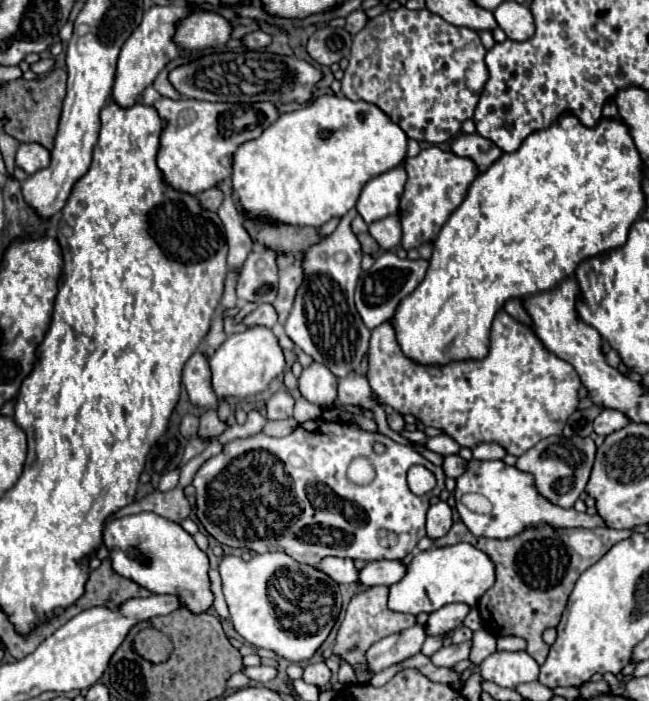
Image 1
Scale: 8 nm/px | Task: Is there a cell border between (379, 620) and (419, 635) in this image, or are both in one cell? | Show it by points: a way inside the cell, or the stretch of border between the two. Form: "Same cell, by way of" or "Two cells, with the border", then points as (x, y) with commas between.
Two cells, with the border (364, 663), (365, 650), (368, 650), (370, 645), (380, 641), (385, 636), (399, 633), (417, 624)

